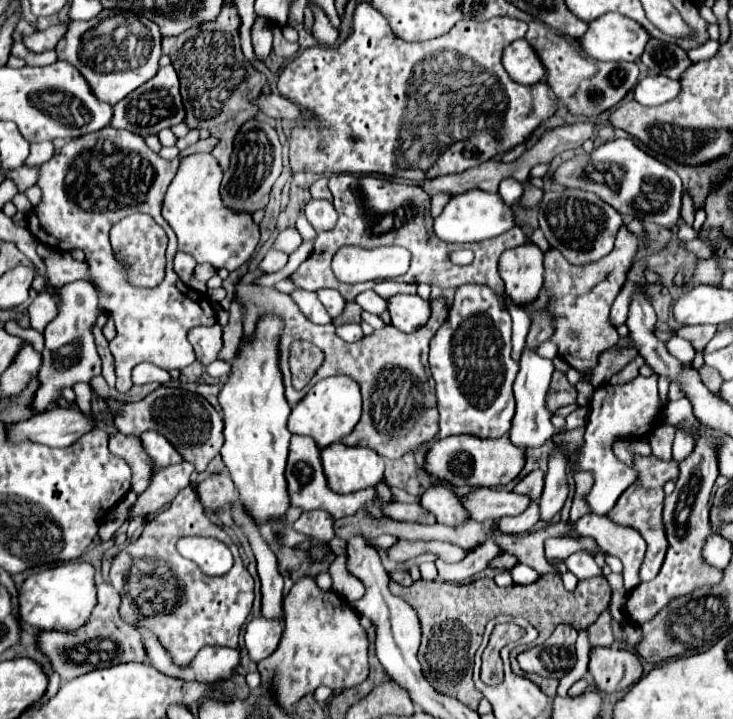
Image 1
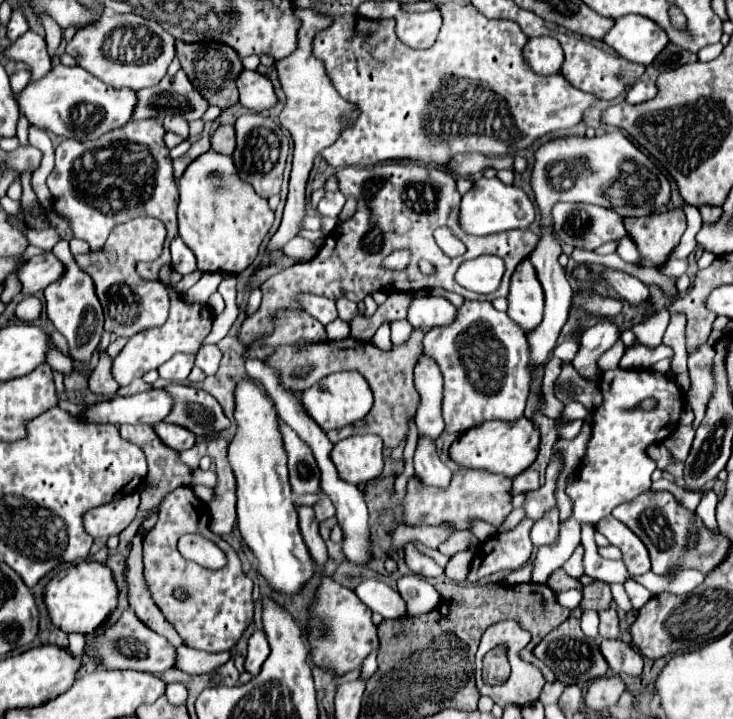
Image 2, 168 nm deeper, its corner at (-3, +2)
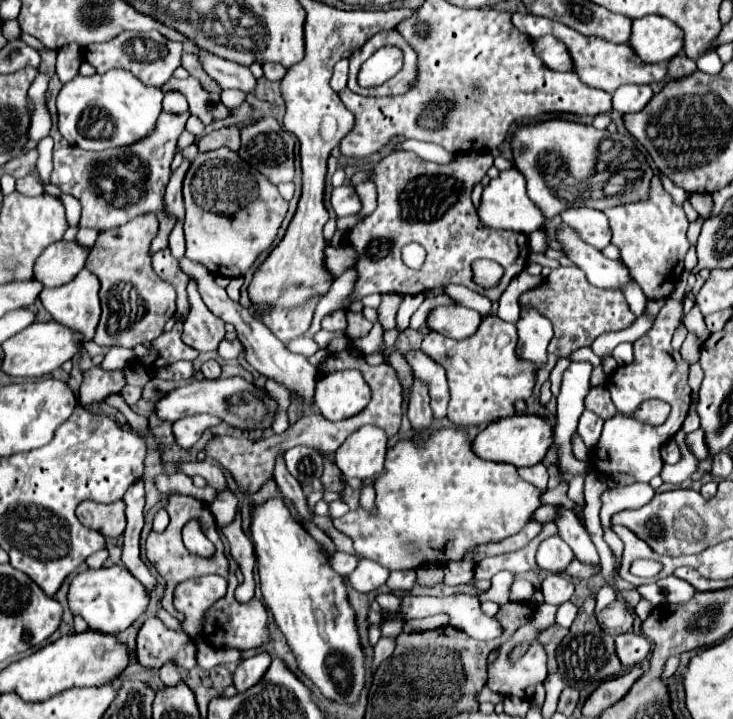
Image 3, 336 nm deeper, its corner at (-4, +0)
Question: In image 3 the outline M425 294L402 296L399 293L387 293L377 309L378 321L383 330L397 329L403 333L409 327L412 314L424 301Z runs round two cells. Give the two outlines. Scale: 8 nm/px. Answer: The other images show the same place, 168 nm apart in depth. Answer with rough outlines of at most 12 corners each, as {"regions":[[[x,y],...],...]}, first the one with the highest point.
{"regions":[[[387,293],[377,309],[383,330],[395,329],[399,293]],[[425,294],[403,296],[395,328],[403,333]]]}

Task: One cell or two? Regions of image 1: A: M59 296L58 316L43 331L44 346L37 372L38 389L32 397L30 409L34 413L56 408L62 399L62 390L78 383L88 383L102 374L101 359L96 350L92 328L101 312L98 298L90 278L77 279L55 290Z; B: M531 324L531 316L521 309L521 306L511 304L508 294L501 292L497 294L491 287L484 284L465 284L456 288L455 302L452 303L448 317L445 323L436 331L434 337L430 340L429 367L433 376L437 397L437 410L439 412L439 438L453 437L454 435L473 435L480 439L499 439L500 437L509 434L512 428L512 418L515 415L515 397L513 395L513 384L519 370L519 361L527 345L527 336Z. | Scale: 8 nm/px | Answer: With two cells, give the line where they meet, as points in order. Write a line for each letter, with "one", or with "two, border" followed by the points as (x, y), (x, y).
A: one
B: two, border (510, 303), (508, 305), (511, 320), (510, 356), (518, 364)

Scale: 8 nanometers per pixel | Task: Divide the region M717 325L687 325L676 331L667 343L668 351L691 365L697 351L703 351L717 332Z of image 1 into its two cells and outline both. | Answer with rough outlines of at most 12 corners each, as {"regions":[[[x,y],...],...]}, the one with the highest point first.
{"regions":[[[687,325],[676,331],[703,351],[717,332],[717,325]],[[673,335],[668,351],[684,364],[691,365],[695,349],[691,342]]]}

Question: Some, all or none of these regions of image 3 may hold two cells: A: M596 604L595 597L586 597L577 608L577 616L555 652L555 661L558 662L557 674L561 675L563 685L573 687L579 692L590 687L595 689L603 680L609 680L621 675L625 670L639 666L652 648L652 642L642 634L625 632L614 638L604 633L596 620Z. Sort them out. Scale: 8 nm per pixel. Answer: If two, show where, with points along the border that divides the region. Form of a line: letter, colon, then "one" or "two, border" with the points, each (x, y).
A: two, border (615, 638), (614, 652), (620, 666), (624, 670)

